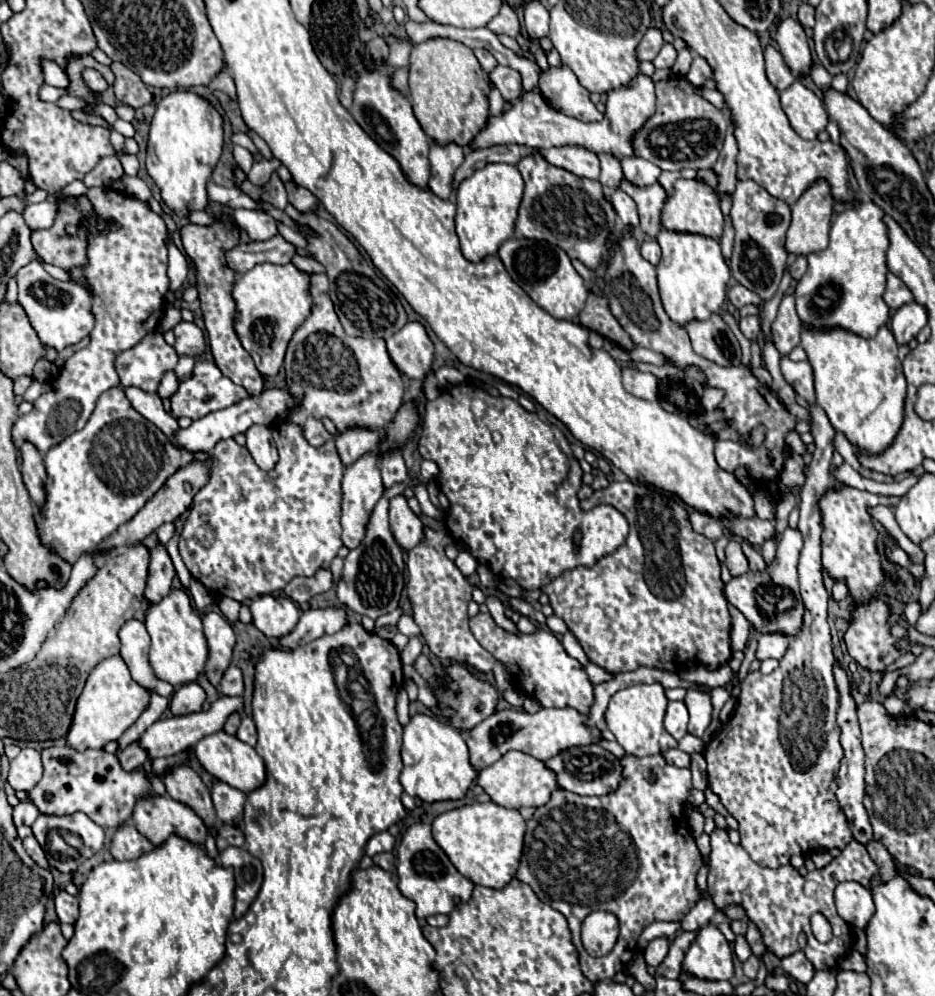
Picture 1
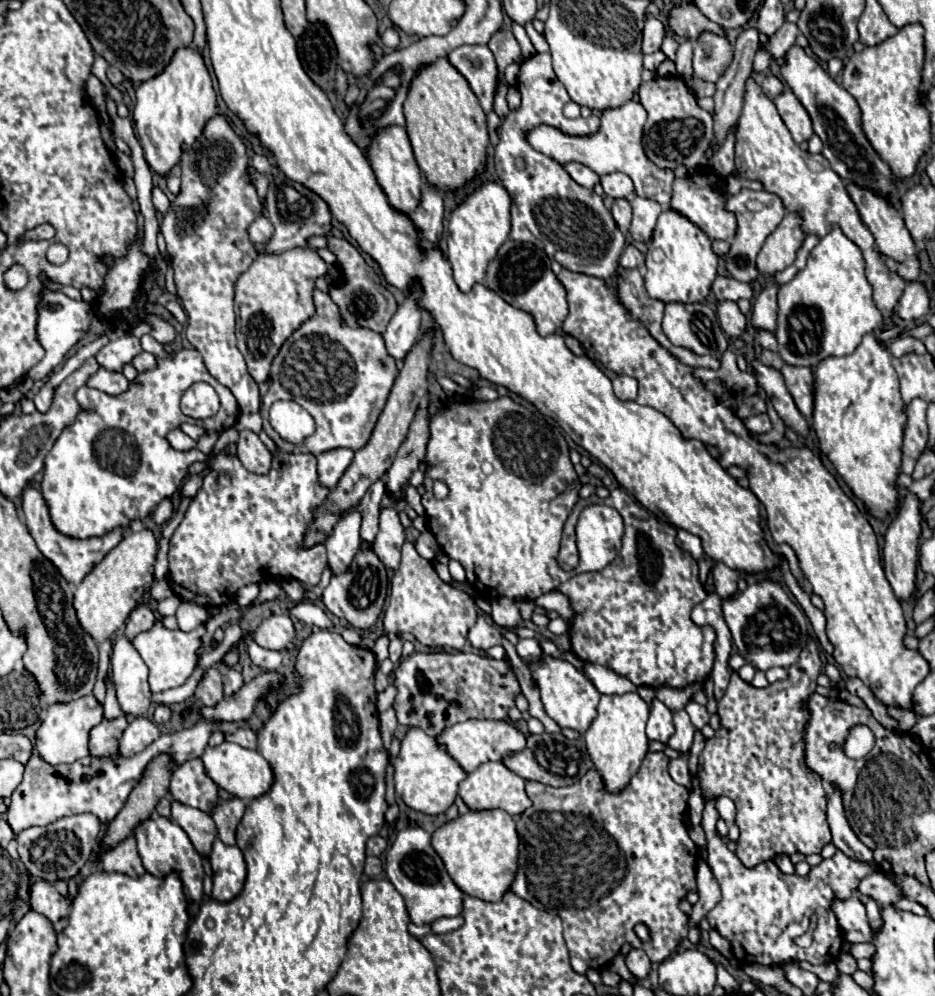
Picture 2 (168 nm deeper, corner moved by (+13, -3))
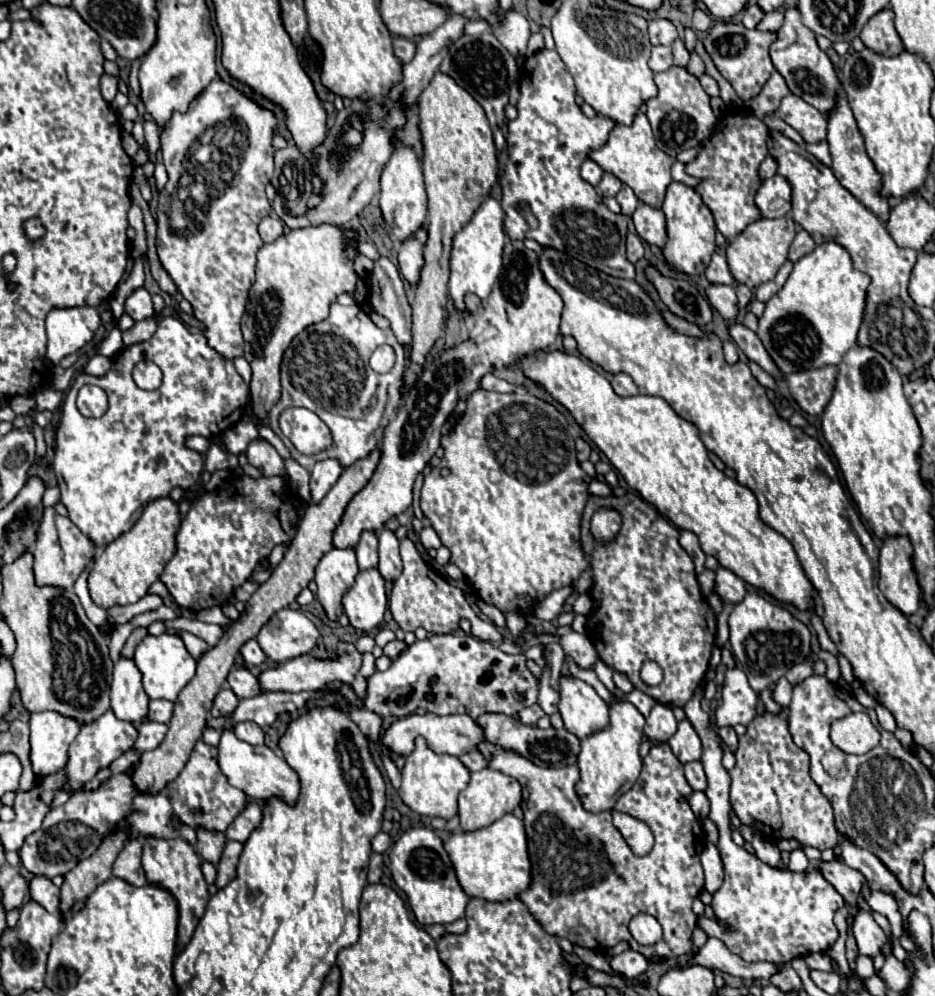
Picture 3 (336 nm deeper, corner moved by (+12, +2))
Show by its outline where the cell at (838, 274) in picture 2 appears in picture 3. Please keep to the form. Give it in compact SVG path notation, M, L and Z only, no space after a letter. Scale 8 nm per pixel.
M827 241L819 247L815 247L813 253L801 257L795 263L795 267L793 267L789 279L785 281L785 285L781 287L781 291L765 303L765 311L759 317L759 329L757 329L757 337L761 339L767 353L771 355L773 363L779 367L779 371L783 375L841 363L843 355L857 343L857 331L859 331L859 325L863 319L865 295L867 295L869 283L871 283L871 279L865 273L853 269L849 253L833 241Z

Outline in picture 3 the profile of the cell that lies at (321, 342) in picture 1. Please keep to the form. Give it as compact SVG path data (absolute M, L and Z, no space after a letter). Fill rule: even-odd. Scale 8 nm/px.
M339 303L331 305L327 321L307 327L299 333L283 355L281 363L281 401L269 411L269 427L281 437L279 415L289 407L305 407L317 413L333 431L333 449L321 451L315 457L305 457L297 449L289 447L291 457L307 469L321 459L337 459L343 469L359 459L365 459L381 441L381 421L389 399L389 387L403 387L403 375L407 367L405 347L397 343L391 329L379 329L369 315L353 305L345 307ZM379 345L391 345L397 353L397 363L389 373L375 373L369 367L369 357Z

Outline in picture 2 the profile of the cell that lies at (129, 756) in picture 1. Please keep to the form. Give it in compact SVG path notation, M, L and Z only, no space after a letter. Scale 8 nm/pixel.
M136 718L128 724L124 734L120 736L118 752L120 756L134 756L142 752L148 744L152 744L152 740L156 740L158 736L160 730L156 728L154 722L150 722L148 718Z

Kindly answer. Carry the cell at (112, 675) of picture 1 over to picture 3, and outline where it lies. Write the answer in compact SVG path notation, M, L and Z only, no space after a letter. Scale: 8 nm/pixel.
M55 711L31 713L29 719L29 761L37 777L51 775L65 767L69 743L77 737L81 725L75 719L63 717Z

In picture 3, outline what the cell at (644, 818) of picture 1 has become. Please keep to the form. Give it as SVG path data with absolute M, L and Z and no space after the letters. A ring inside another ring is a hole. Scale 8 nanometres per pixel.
M483 739L477 743L477 749L481 755L485 755L487 767L501 771L509 777L515 777L521 783L523 791L523 801L521 809L525 813L525 829L527 829L527 841L529 841L529 857L531 857L531 887L519 895L519 899L525 903L525 907L531 911L533 919L545 927L547 933L555 937L565 937L571 943L577 943L581 947L593 949L593 951L607 951L609 947L615 947L619 941L627 941L631 949L639 951L641 955L659 955L659 957L681 957L693 951L691 935L695 929L697 915L693 913L691 905L693 899L703 891L703 867L701 867L701 851L705 847L703 841L703 825L701 821L693 815L689 807L689 797L693 789L689 787L685 775L683 775L683 765L679 759L671 753L671 747L667 743L661 745L651 745L639 779L635 785L617 799L615 809L623 811L627 815L633 815L641 821L645 821L653 835L655 835L655 845L649 855L637 857L631 853L629 845L621 837L621 833L613 827L611 821L611 811L603 813L589 813L581 807L579 795L575 793L575 783L579 779L579 769L573 767L537 767L523 755L517 755L517 751L505 751L503 747L497 747L495 743L489 743ZM637 913L647 913L653 915L661 927L663 927L663 939L651 947L639 945L627 925L631 917Z

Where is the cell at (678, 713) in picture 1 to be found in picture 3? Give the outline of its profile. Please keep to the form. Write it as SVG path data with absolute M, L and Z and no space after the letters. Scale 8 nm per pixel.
M655 703L651 715L645 721L645 735L653 741L669 741L669 737L677 731L677 719L673 709L663 703Z

